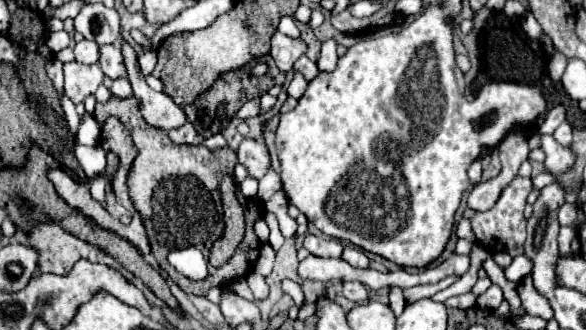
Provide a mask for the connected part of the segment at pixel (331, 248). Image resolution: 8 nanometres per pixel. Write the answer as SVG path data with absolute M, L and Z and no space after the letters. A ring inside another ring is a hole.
M306 236L304 238L304 248L320 258L340 258L342 256L342 244L334 238L318 238L318 236Z

